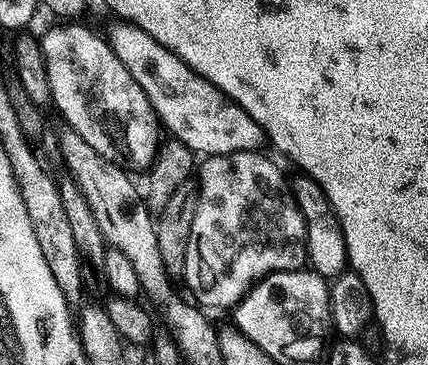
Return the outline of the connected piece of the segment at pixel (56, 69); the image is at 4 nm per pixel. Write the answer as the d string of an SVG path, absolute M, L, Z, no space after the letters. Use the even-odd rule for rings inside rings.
M65 21L60 25L53 25L48 32L40 36L43 57L47 65L49 88L53 94L52 106L57 107L58 113L69 122L66 124L72 130L77 131L79 137L83 137L83 141L87 141L87 145L95 149L95 153L113 159L118 151L121 154L120 162L130 172L148 172L163 147L163 138L161 139L163 124L158 119L147 93L143 93L135 77L127 73L123 61L119 61L119 57L115 57L115 53L109 48L108 38L101 36L100 39L91 28L80 27L79 24L80 22L77 21ZM109 123L117 123L117 131L121 134L121 144L118 147L116 141L113 140L112 133L109 132Z

